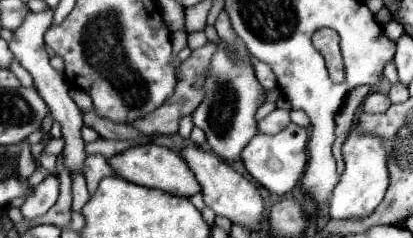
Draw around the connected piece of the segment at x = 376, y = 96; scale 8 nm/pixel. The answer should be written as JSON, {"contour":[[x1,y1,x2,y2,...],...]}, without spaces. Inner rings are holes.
{"contour":[[372,93,366,97,364,105,362,105,362,111,364,113,384,113,388,107,390,107,390,99,388,95,382,95,382,93]]}

